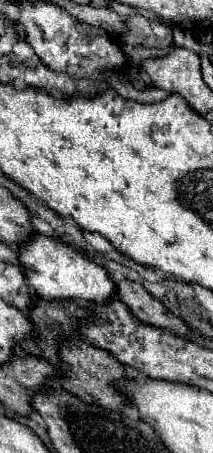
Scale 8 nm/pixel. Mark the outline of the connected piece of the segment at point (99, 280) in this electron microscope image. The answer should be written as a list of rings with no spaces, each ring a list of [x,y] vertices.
[[[38,233],[36,237],[32,237],[32,241],[28,241],[28,245],[20,247],[18,257],[20,263],[24,265],[28,285],[42,299],[58,299],[58,301],[80,299],[80,301],[104,305],[108,303],[110,297],[116,295],[116,283],[104,267],[96,265],[74,247],[64,245],[62,241],[56,241],[52,237]]]

